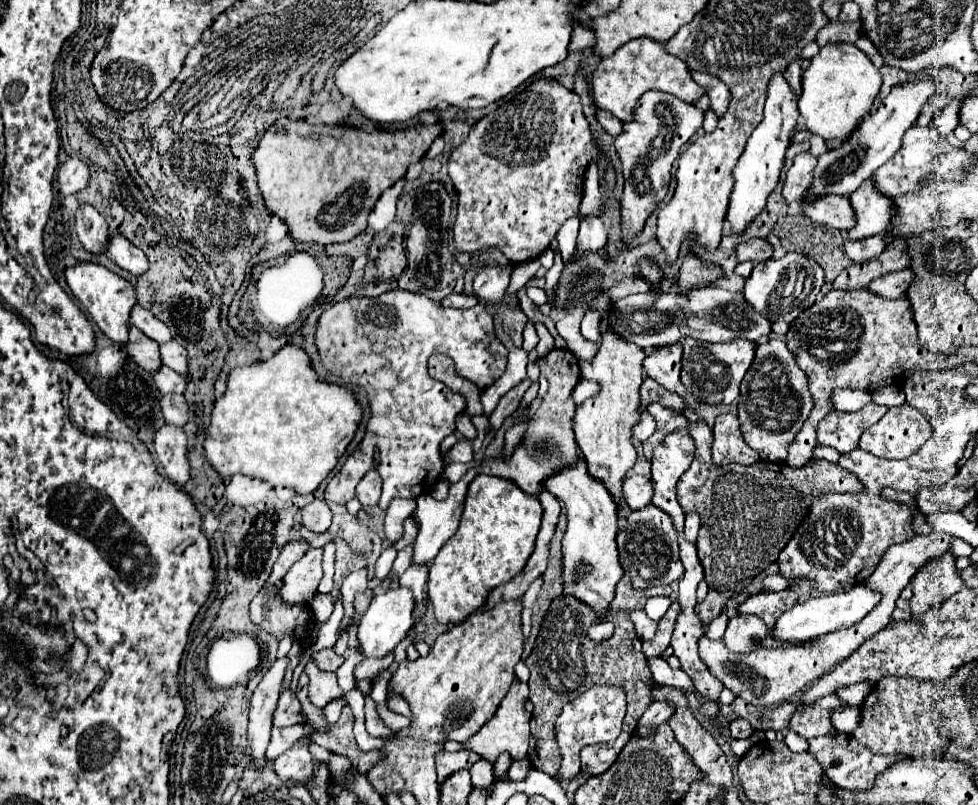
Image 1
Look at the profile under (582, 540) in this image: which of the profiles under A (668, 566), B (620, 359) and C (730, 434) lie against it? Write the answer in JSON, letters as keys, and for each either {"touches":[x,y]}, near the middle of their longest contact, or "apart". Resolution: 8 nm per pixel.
{"A":{"touches":[617,548]},"B":{"touches":[600,480]},"C":"apart"}

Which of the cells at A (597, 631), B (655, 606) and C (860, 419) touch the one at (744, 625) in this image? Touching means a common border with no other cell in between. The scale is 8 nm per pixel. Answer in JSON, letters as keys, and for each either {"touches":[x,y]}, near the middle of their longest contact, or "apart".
{"A":"apart","B":"apart","C":"apart"}

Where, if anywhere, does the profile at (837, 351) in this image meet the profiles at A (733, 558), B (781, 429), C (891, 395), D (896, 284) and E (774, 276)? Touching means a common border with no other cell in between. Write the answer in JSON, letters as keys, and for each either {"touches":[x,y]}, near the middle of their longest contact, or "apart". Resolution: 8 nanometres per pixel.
{"A":{"touches":[795,466]},"B":{"touches":[808,390]},"C":{"touches":[887,386]},"D":{"touches":[880,296]},"E":{"touches":[803,310]}}

